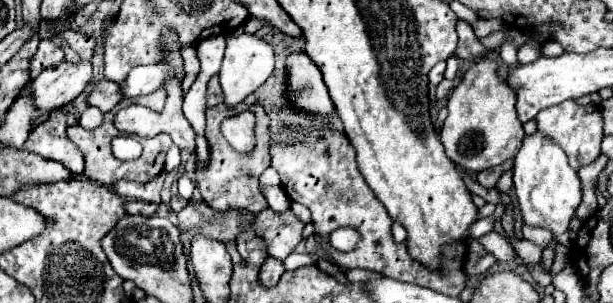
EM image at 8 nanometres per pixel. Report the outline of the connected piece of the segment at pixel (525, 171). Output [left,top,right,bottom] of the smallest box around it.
[513,130,581,246]

